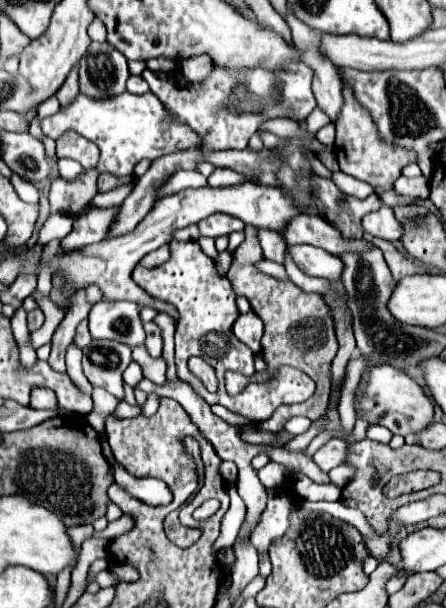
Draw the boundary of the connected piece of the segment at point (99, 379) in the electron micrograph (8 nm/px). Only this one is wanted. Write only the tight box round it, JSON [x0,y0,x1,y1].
[84,340,132,398]

